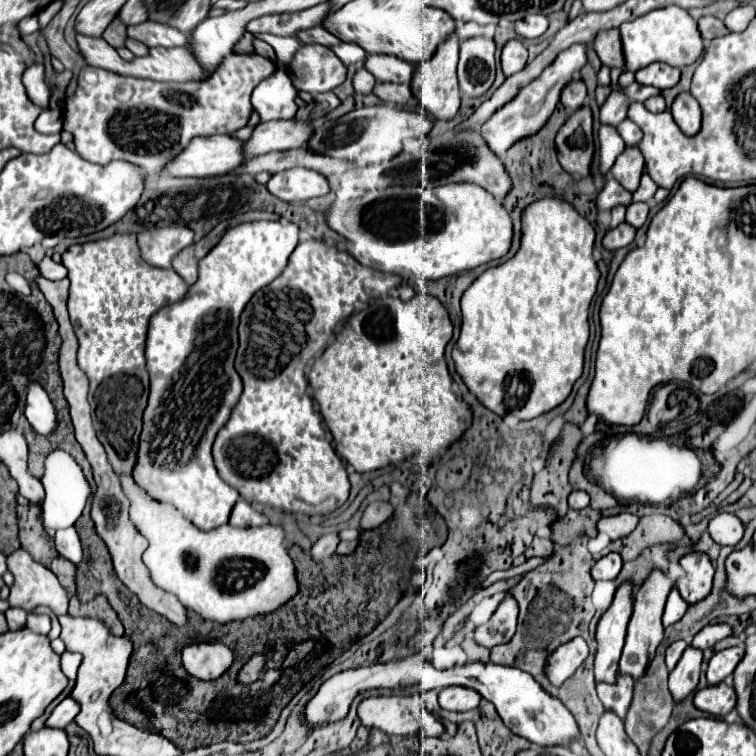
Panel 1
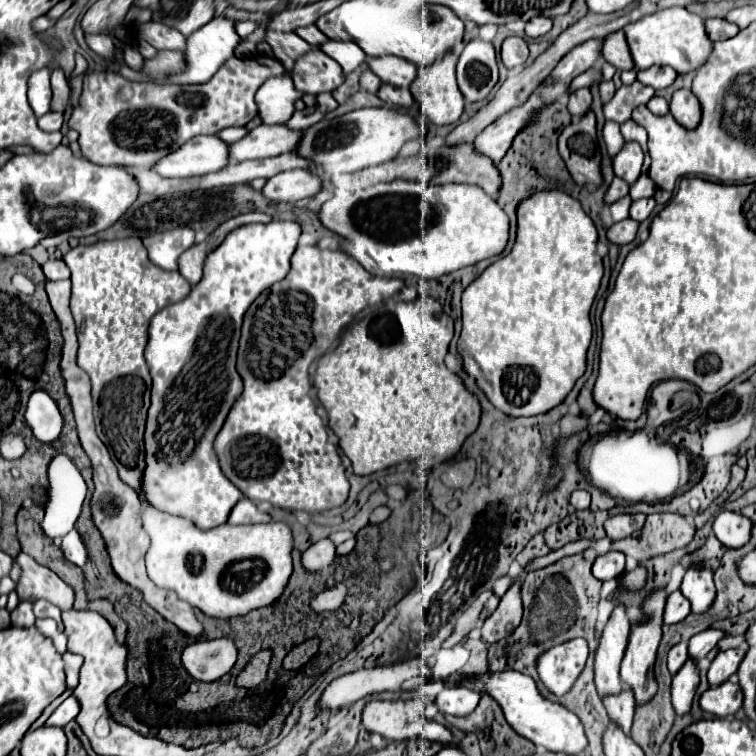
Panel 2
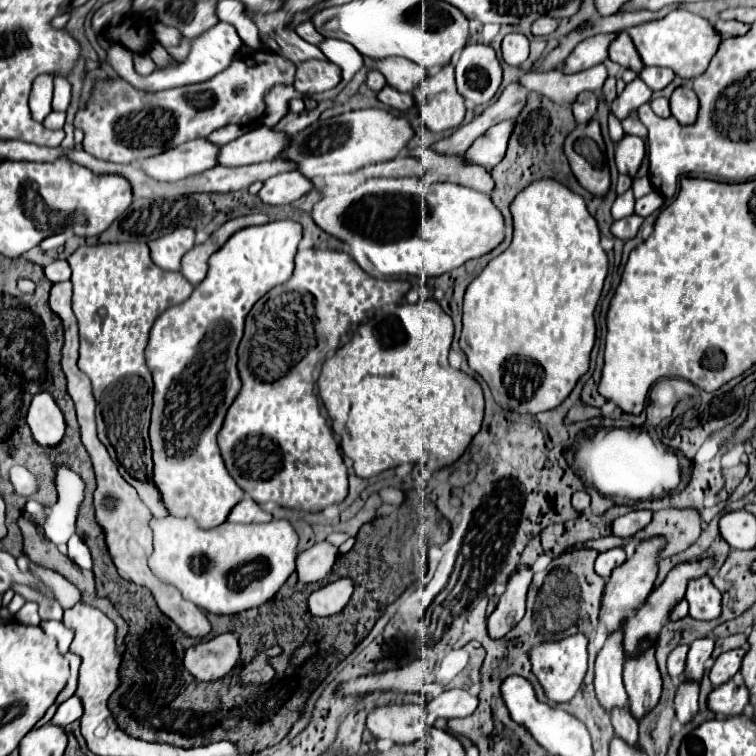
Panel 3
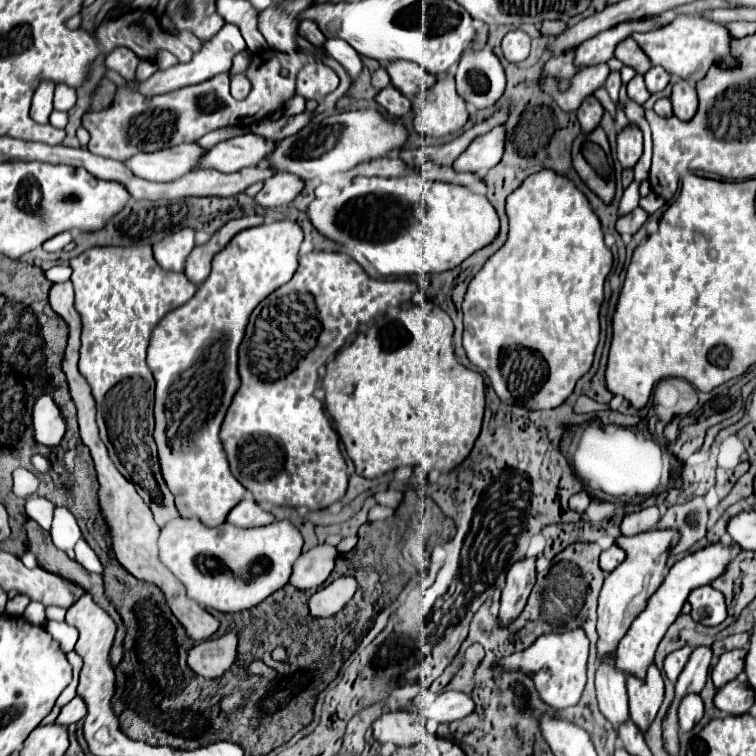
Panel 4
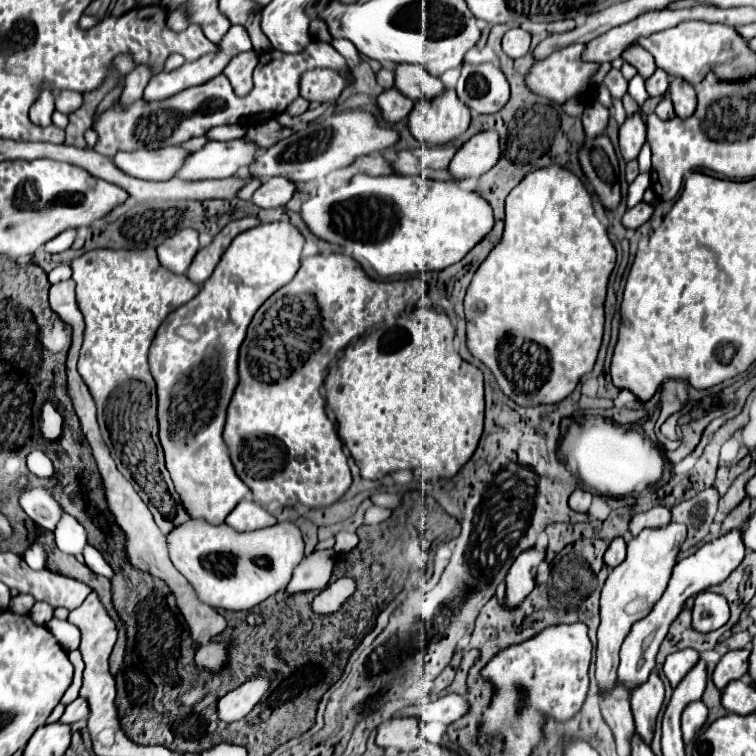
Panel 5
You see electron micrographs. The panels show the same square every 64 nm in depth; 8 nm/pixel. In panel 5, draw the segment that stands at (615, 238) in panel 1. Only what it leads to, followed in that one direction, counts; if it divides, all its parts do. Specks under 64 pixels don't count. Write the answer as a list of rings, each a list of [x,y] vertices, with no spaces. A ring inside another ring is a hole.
[[[640,202],[640,204],[636,204],[634,208],[630,208],[630,210],[624,214],[622,224],[624,224],[628,230],[634,230],[634,228],[642,226],[644,222],[648,222],[648,220],[652,218],[652,214],[654,214],[654,206],[648,204],[648,202]]]

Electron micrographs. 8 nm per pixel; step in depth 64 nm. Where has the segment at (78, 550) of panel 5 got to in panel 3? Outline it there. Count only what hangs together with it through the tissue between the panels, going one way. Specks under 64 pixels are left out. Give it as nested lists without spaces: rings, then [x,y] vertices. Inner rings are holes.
[[[58,466],[56,488],[58,488],[58,502],[50,508],[44,532],[48,540],[54,542],[62,554],[66,554],[68,540],[76,534],[76,514],[84,498],[84,482],[76,478],[70,468]]]

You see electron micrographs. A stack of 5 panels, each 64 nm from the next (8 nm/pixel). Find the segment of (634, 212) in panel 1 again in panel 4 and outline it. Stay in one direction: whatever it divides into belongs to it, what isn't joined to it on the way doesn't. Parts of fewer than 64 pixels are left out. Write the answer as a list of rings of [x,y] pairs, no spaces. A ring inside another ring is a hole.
[[[650,192],[648,196],[644,196],[642,200],[640,200],[640,206],[646,210],[646,212],[656,212],[660,206],[664,206],[664,200],[660,200],[654,192]]]

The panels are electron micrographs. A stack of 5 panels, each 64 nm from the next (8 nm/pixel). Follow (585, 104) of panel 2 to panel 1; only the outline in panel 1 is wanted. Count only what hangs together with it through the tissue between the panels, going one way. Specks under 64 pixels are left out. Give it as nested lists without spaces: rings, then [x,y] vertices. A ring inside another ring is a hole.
[[[574,80],[572,84],[568,84],[560,98],[564,108],[570,108],[572,112],[580,110],[584,106],[584,100],[586,100],[586,84],[582,80]]]

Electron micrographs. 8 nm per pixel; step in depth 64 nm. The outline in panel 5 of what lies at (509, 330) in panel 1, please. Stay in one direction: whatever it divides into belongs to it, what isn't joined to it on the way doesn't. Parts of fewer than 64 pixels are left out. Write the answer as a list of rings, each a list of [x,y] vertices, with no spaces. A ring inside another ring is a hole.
[[[552,164],[530,172],[508,194],[502,240],[492,248],[488,258],[476,270],[464,298],[464,310],[472,354],[492,370],[504,394],[510,396],[516,404],[536,406],[560,402],[576,388],[584,374],[592,372],[604,336],[606,286],[614,264],[616,250],[608,238],[608,230],[596,218],[586,186],[568,168]],[[512,334],[516,338],[532,340],[526,346],[528,354],[516,354],[516,360],[510,356],[508,362],[498,362],[502,360],[498,358],[498,348],[504,338]]]

